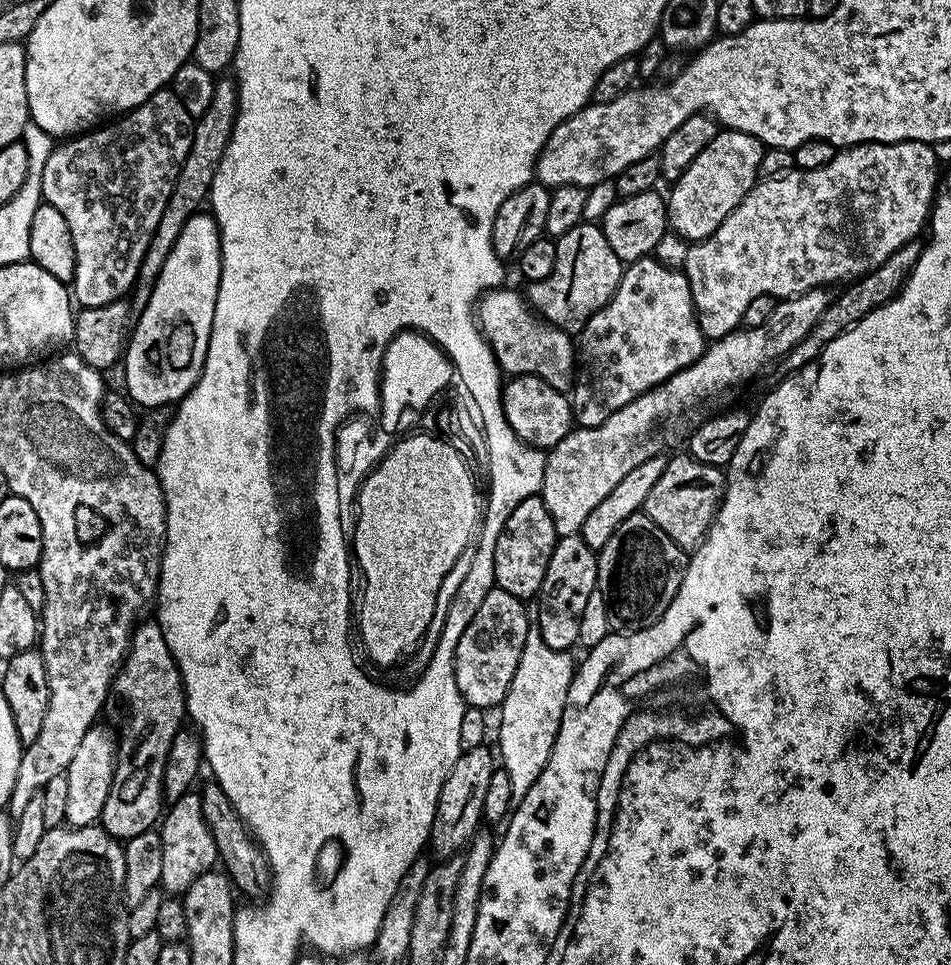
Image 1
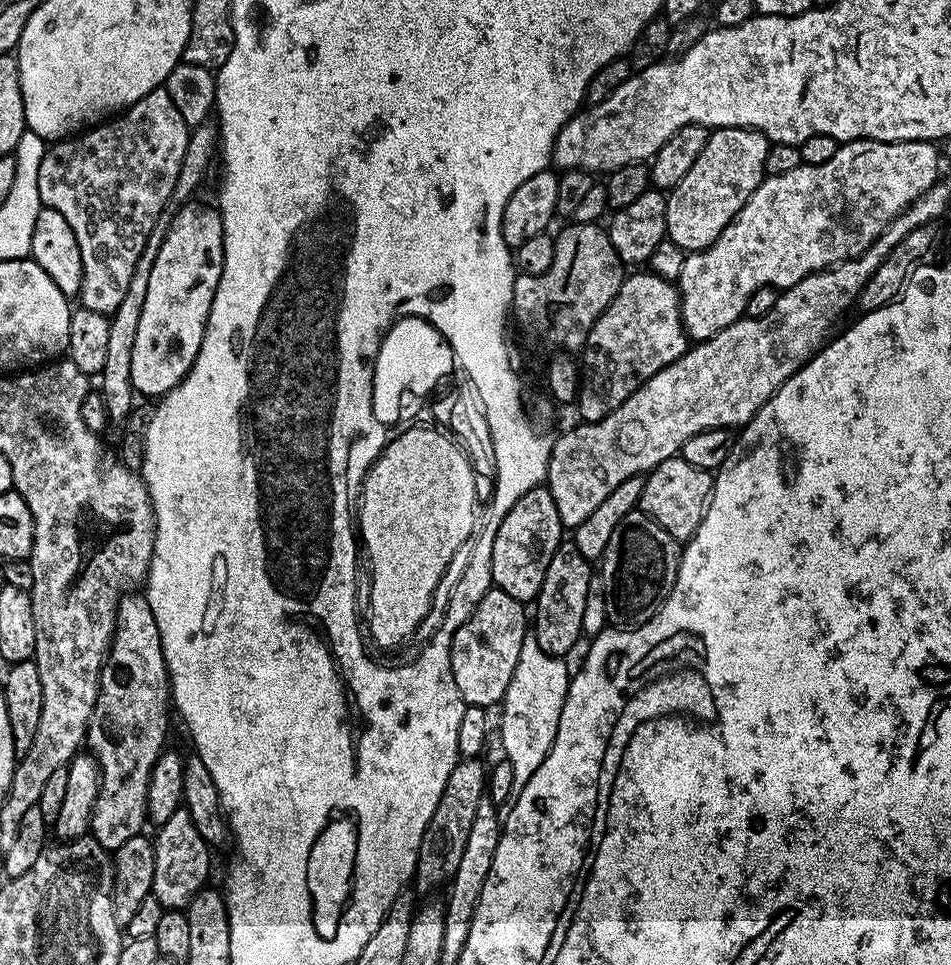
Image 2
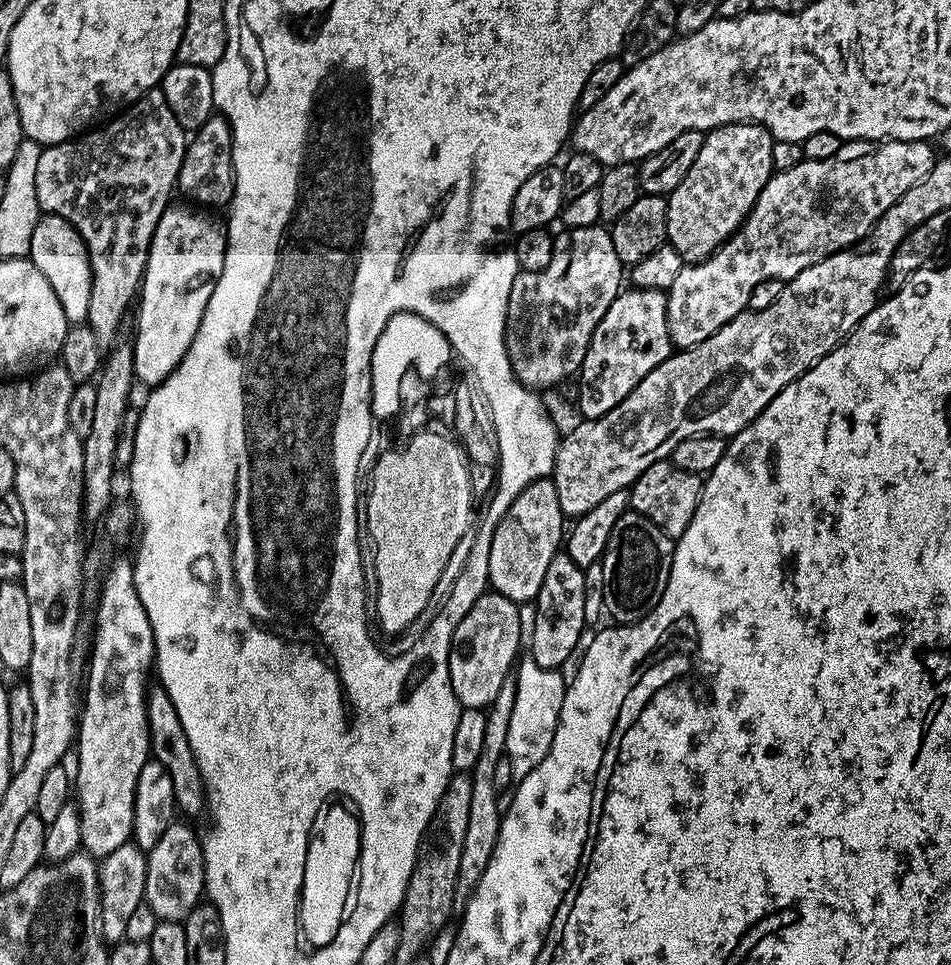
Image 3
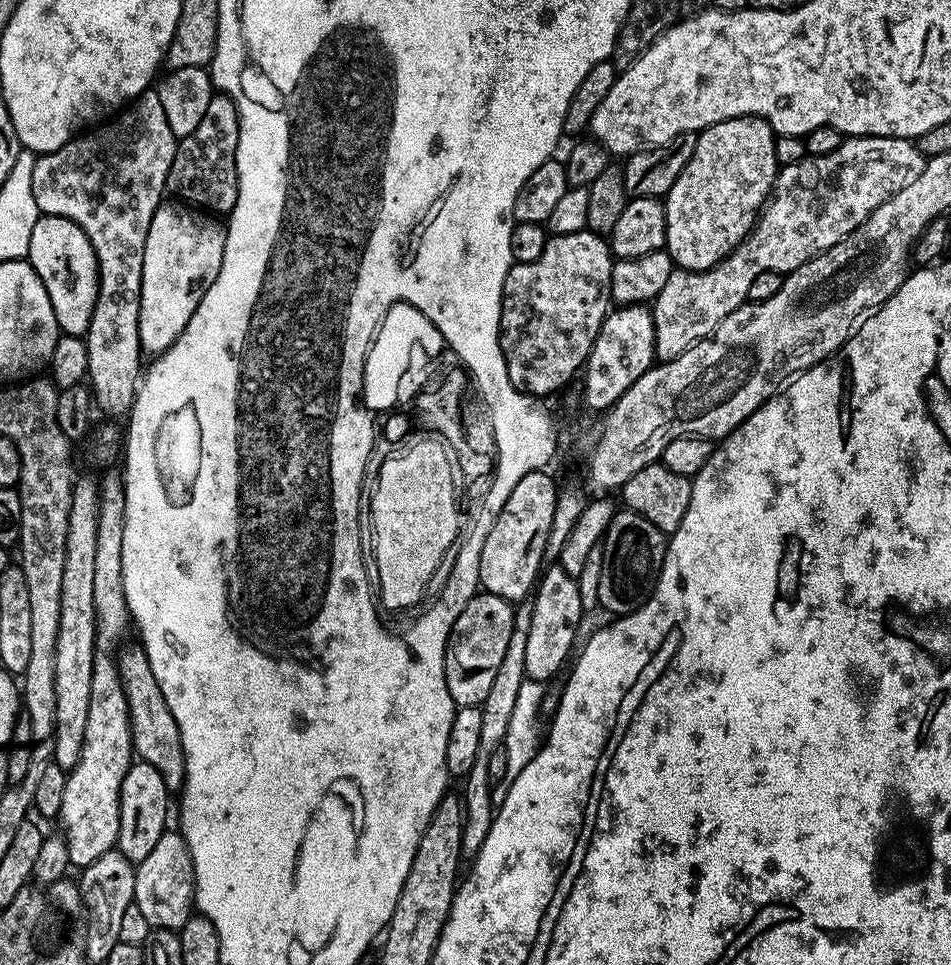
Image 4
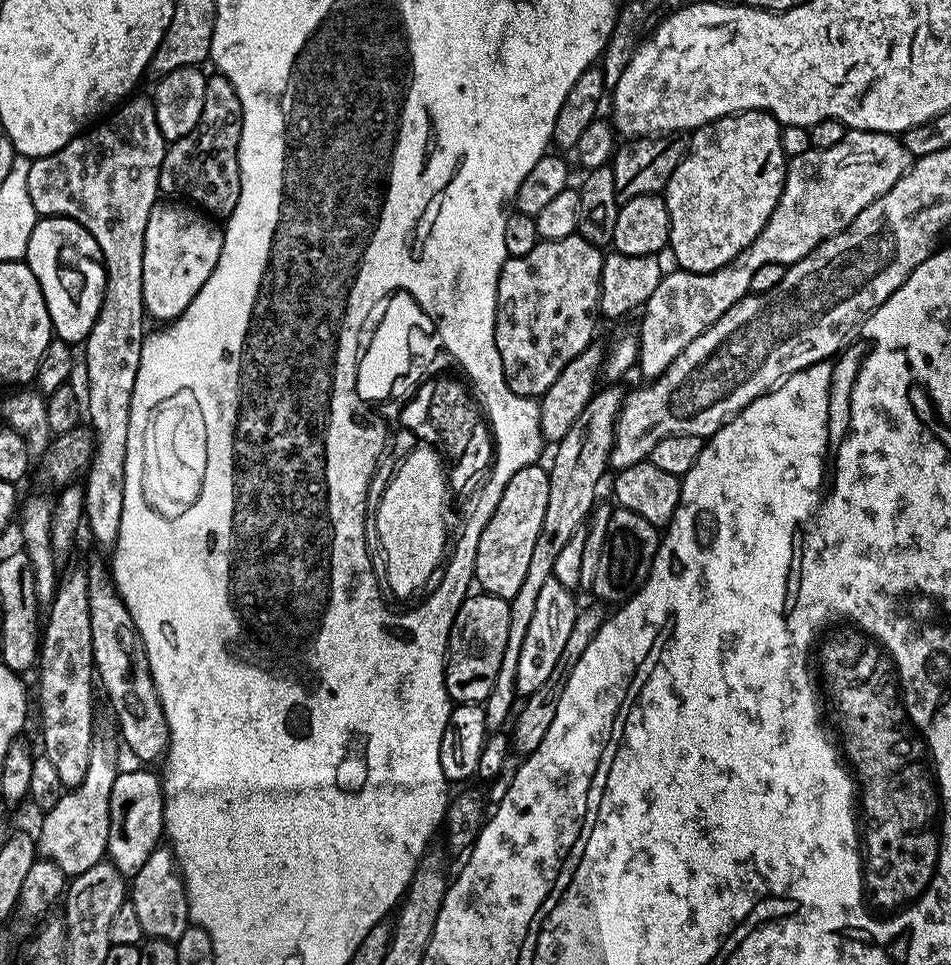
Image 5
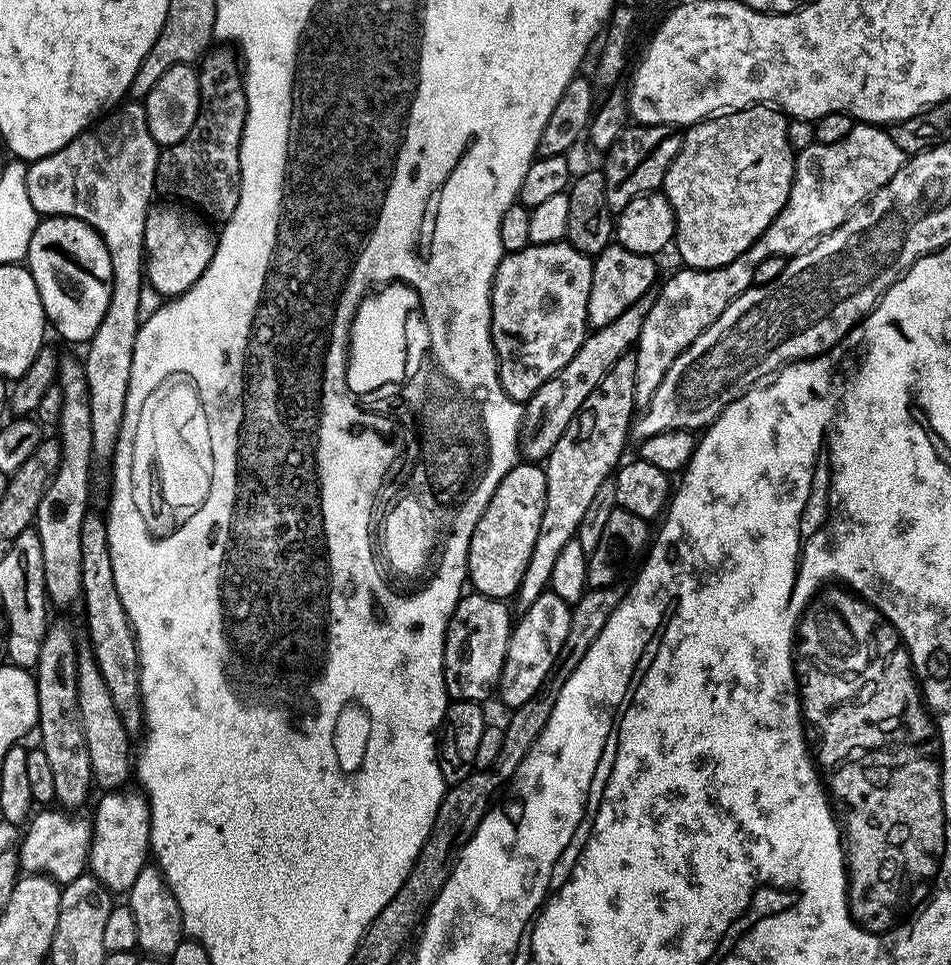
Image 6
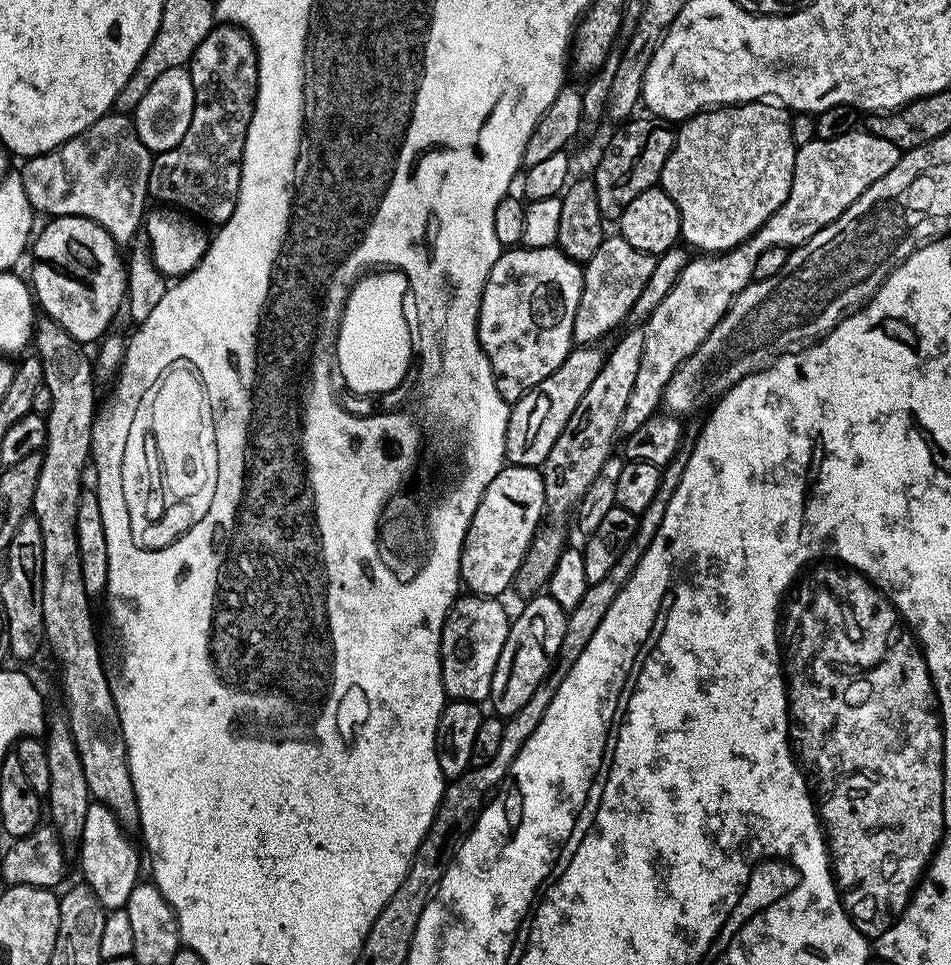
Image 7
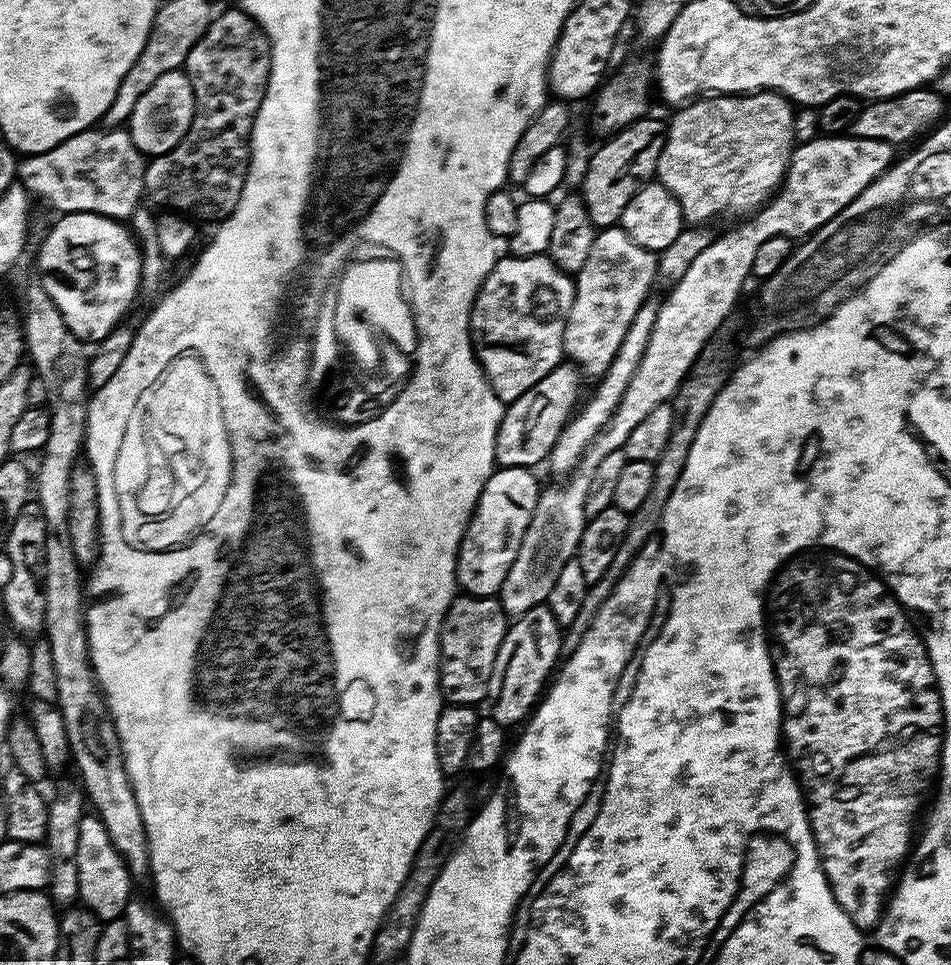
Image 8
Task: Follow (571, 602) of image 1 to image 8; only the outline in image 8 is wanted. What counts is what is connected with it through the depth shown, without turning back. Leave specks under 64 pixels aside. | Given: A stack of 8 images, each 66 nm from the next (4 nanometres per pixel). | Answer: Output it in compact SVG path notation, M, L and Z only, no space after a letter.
M547 603L534 606L526 610L526 614L515 617L502 638L502 646L498 646L498 658L494 658L494 670L488 683L487 715L505 726L523 725L543 697L550 677L557 671L561 656L562 626Z

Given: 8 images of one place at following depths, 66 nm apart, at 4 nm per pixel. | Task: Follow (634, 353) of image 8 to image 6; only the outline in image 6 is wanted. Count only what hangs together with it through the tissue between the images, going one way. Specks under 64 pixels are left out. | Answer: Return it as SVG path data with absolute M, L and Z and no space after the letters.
M625 354L610 366L606 378L590 390L590 398L582 402L578 414L566 426L562 438L554 442L554 450L543 461L546 474L546 502L542 522L538 526L538 542L534 542L534 554L526 562L526 574L522 574L520 589L515 594L514 603L520 610L534 606L543 592L549 591L550 574L554 561L558 559L562 546L577 535L579 523L586 515L590 502L598 493L598 488L615 473L621 463L624 443L630 440L630 429L638 412L634 394L634 374L636 357Z

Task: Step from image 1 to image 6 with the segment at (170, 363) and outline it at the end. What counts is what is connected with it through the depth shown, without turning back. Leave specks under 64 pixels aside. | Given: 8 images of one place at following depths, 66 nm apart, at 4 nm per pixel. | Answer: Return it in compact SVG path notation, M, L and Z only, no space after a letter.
M156 202L146 214L144 227L144 254L146 257L146 280L164 298L180 296L210 266L210 258L218 243L213 225L201 213L179 202Z

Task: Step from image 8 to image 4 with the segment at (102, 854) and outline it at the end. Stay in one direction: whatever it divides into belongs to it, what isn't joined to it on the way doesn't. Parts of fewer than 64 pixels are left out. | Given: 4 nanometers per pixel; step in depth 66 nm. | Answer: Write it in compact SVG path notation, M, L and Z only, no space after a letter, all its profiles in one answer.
M137 759L128 767L126 778L122 778L122 790L120 791L120 825L118 826L118 838L116 848L131 860L133 865L140 864L158 838L169 827L168 824L168 799L170 793L166 782L162 782L162 774L154 770L145 760Z

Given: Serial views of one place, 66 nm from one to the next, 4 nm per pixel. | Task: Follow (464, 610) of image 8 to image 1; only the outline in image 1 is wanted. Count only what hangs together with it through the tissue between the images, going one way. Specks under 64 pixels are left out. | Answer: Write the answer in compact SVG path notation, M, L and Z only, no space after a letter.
M493 586L482 598L482 606L470 616L470 626L462 630L456 647L456 681L467 707L491 710L504 703L518 658L522 658L527 626L525 601L514 594Z

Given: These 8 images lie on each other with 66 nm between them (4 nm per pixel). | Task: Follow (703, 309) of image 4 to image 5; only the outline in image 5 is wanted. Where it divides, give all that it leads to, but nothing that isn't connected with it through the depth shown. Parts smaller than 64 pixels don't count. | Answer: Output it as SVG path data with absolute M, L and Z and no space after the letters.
M855 130L845 131L838 146L812 147L806 150L806 154L791 157L786 164L784 189L778 198L778 206L774 206L774 214L770 214L762 234L758 234L758 238L754 238L754 242L750 242L746 250L742 250L729 264L713 272L698 274L672 270L669 276L668 273L661 275L658 290L654 290L654 294L650 294L650 298L644 303L642 309L644 317L640 320L640 328L638 327L640 341L638 372L645 376L643 379L648 382L657 380L670 366L670 362L674 362L674 358L678 358L678 354L682 354L682 350L686 350L686 346L690 346L690 342L698 338L698 334L714 326L714 322L718 322L718 318L722 318L722 314L726 314L726 310L730 310L734 302L749 295L750 278L754 278L754 273L761 266L767 264L787 266L797 264L802 258L806 258L806 254L813 252L819 244L831 240L833 236L846 230L846 226L850 226L850 222L854 222L854 218L858 218L858 214L862 214L866 206L882 198L882 194L886 194L886 190L890 190L890 186L898 182L898 178L906 175L913 163L914 157L904 149L903 143L895 135Z

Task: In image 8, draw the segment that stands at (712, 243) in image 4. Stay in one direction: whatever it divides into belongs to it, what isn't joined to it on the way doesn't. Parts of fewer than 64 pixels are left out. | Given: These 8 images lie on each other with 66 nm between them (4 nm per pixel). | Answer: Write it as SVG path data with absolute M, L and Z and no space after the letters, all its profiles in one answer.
M762 91L749 92L747 94L709 94L683 105L677 112L680 113L678 113L673 120L669 119L667 121L668 137L662 146L662 158L658 158L655 179L666 190L670 190L670 194L674 194L674 198L682 210L685 221L692 226L704 226L712 222L708 220L714 219L715 216L722 215L723 212L728 216L747 218L751 216L756 209L764 207L776 189L783 184L784 173L788 170L788 161L792 158L792 150L794 147L794 137L792 135L792 117L794 115L793 101L789 100L786 96L781 96L778 92Z

